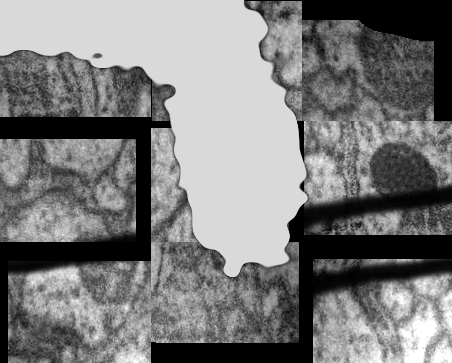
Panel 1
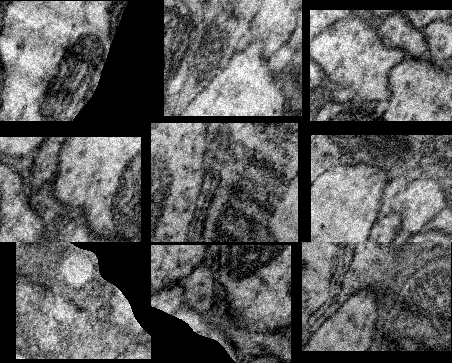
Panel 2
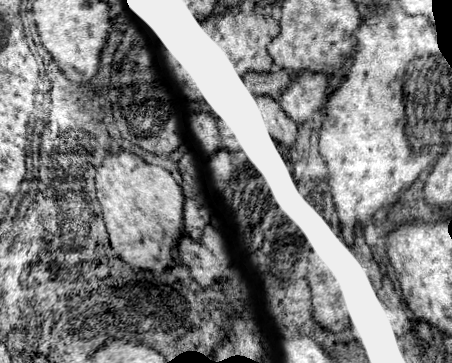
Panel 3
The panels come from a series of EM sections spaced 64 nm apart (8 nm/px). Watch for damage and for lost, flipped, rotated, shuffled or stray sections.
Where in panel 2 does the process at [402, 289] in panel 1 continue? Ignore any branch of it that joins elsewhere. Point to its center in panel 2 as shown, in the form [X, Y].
[443, 40]

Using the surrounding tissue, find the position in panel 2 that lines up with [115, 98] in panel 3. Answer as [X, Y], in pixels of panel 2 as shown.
[401, 302]

